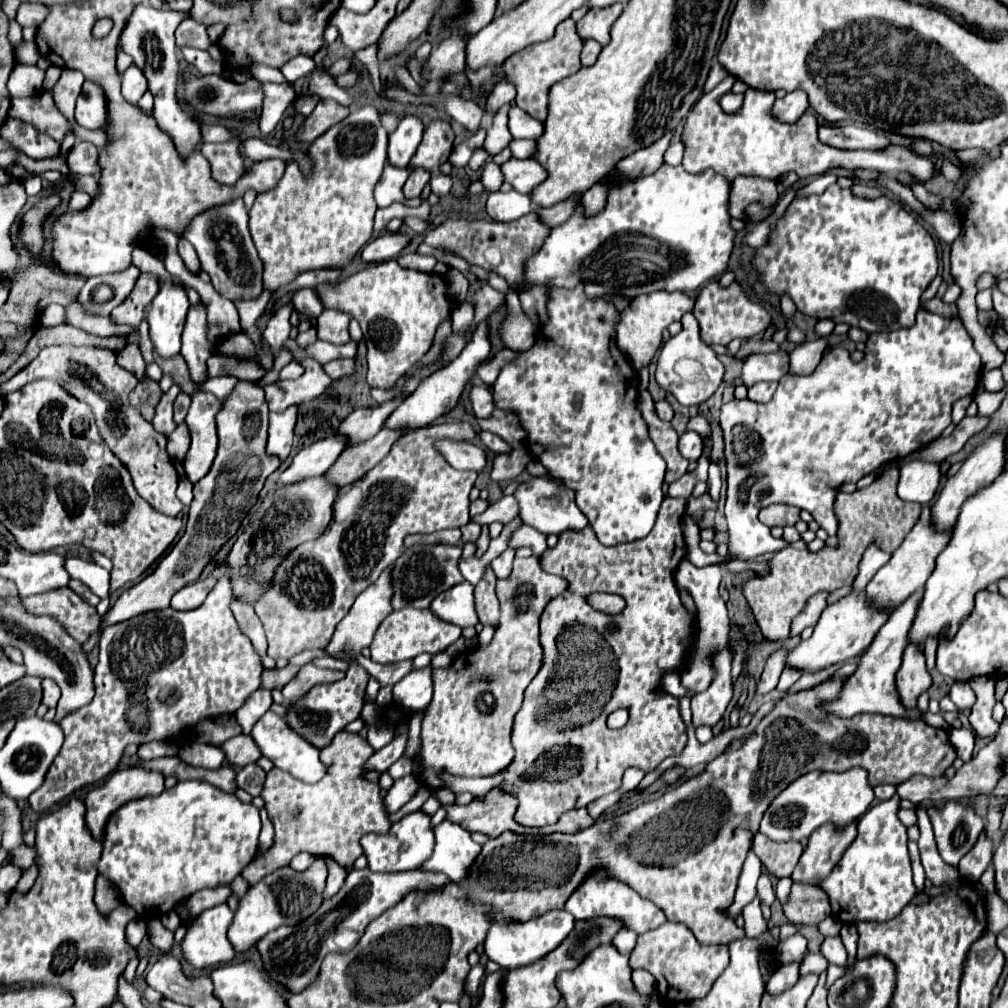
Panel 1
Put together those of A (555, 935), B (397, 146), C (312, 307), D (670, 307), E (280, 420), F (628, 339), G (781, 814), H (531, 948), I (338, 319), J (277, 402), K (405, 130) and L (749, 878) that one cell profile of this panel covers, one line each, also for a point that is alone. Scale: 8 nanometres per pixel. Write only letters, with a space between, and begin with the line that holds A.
A H
B K
C
D F
E
G
I
J
L

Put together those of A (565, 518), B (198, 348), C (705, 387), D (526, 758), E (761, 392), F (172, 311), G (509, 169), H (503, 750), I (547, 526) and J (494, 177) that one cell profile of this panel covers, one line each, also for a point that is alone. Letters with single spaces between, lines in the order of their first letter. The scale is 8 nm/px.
A I
B
C
D
E
F
G
H
J

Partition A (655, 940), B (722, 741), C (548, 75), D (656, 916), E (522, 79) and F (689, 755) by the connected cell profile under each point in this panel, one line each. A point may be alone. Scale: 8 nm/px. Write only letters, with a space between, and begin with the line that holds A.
A
B F
C E
D

